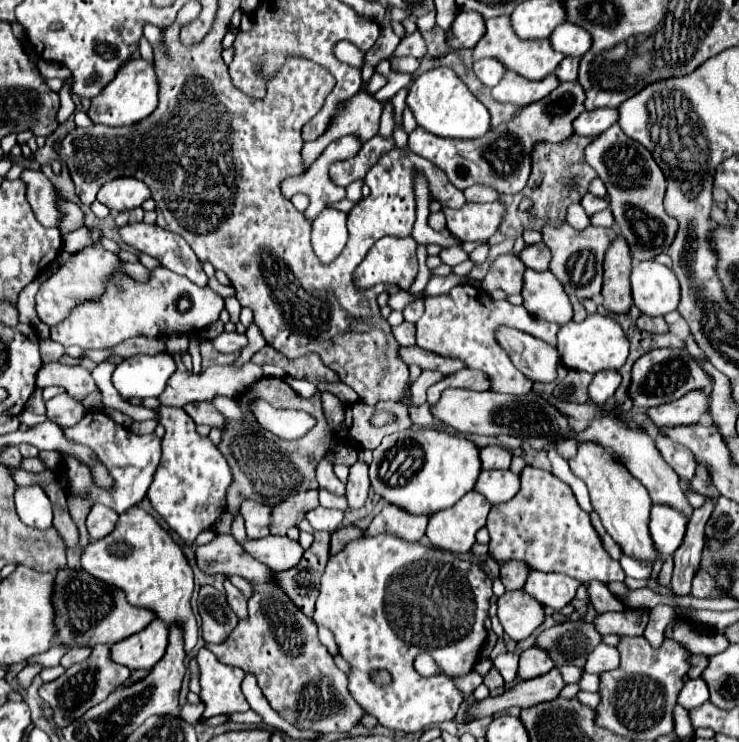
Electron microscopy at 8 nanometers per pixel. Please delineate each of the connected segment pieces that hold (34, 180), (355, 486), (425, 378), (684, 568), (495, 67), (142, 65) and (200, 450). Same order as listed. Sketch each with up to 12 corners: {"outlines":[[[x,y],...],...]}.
{"outlines":[[[25,170],[27,200],[37,220],[57,228],[61,210],[43,172]],[[355,462],[347,482],[347,504],[363,508],[369,492],[367,464]],[[421,374],[411,384],[411,404],[427,402],[425,390],[445,374]],[[713,500],[693,512],[675,550],[670,588],[689,596]],[[495,58],[477,60],[473,70],[485,86],[497,86],[505,74]],[[131,58],[91,100],[95,124],[131,126],[159,102],[153,62]],[[161,406],[147,496],[185,542],[223,514],[227,460],[183,408]]]}

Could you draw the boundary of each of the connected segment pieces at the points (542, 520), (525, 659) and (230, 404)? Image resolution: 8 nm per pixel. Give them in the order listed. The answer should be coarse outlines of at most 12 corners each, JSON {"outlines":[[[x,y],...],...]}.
{"outlines":[[[527,466],[491,508],[489,556],[583,584],[625,578],[589,514]],[[533,646],[521,654],[523,680],[555,668],[545,648]],[[215,398],[213,406],[229,420],[247,416],[235,400]]]}

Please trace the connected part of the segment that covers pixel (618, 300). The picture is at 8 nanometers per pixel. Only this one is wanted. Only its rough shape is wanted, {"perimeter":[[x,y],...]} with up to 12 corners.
{"perimeter":[[623,236],[605,252],[603,306],[631,308],[631,252]]}

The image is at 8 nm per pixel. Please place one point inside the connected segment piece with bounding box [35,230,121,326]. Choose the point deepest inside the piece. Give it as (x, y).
(83, 278)

